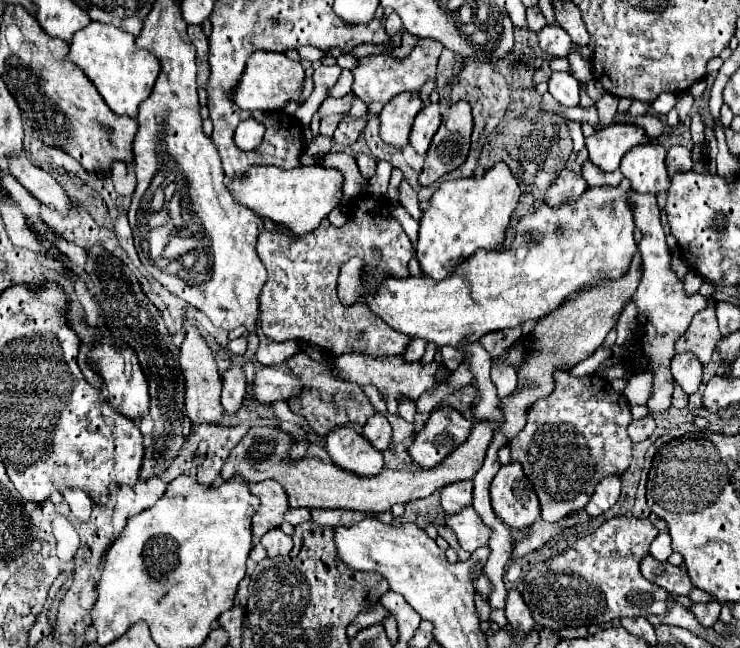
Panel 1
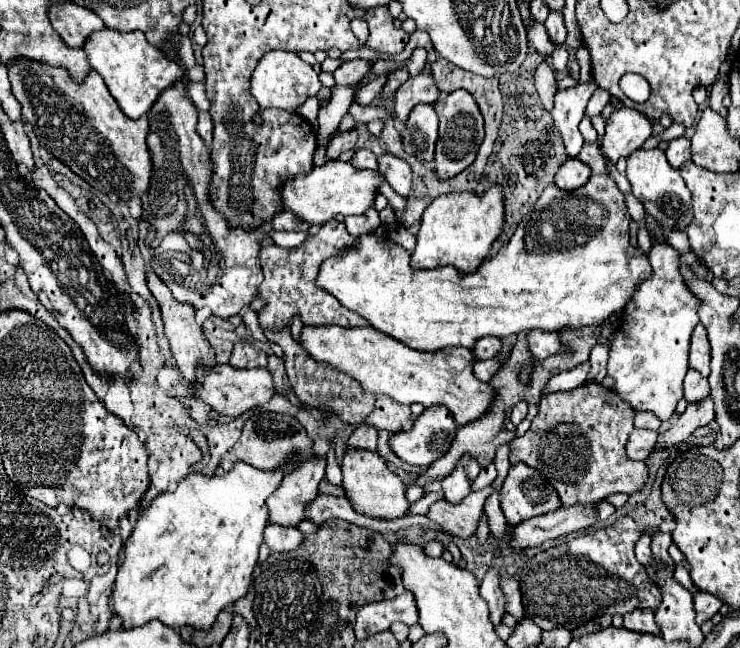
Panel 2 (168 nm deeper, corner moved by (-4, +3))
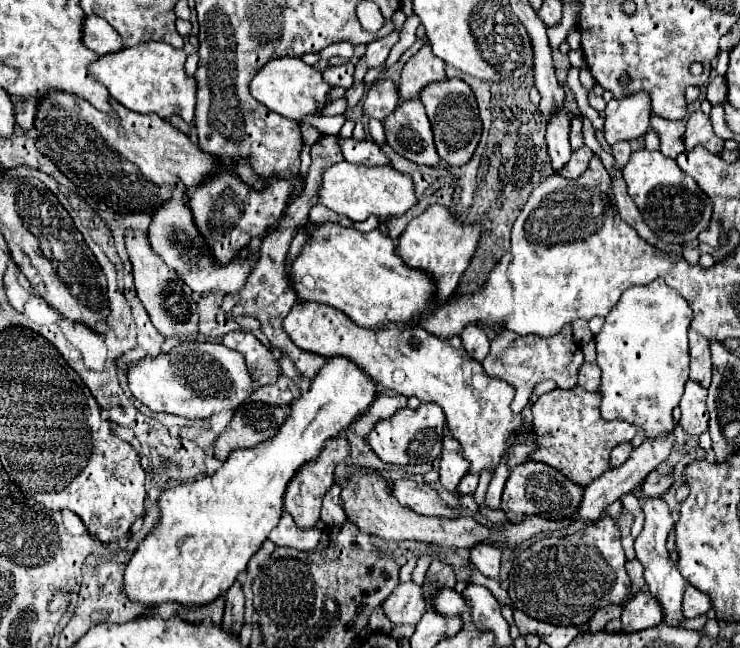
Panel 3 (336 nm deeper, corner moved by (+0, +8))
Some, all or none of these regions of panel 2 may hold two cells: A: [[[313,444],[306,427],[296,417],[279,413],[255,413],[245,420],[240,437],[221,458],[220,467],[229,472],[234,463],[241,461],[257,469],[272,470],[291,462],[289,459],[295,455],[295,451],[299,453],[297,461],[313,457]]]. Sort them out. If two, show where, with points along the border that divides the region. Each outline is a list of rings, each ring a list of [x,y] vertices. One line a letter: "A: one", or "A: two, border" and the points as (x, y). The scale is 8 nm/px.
A: one

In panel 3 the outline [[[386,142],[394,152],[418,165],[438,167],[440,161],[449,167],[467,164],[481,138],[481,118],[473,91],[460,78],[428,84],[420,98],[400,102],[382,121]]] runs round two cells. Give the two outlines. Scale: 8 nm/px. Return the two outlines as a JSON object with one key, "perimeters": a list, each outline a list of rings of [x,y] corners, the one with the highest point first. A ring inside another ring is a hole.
{"perimeters":[[[[460,78],[445,79],[428,84],[421,90],[420,100],[431,122],[436,152],[449,167],[467,164],[481,138],[481,118],[473,91]]],[[[420,98],[400,102],[397,108],[382,121],[386,142],[394,152],[418,165],[438,167],[441,158],[436,152],[431,122]]]]}

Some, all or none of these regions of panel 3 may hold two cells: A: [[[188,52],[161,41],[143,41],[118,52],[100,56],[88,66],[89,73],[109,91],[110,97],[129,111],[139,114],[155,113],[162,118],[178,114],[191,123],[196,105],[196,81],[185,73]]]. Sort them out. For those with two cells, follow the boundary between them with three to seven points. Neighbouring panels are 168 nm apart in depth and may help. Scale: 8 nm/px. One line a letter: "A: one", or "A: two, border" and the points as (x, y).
A: one

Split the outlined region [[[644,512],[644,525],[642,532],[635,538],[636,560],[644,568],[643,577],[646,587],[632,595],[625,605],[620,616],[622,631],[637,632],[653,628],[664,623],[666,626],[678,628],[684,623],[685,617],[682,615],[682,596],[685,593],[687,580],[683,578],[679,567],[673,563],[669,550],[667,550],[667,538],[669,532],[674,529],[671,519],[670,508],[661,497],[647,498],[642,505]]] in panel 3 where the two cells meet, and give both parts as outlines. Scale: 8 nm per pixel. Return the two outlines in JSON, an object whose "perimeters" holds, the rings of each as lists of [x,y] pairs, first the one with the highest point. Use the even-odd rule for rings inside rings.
{"perimeters":[[[[661,497],[647,498],[642,505],[644,512],[644,525],[642,532],[635,538],[636,560],[644,568],[643,577],[646,582],[646,590],[657,600],[662,608],[663,620],[666,626],[678,628],[684,623],[685,617],[682,615],[682,596],[685,593],[687,580],[683,578],[679,567],[673,563],[669,550],[667,550],[667,538],[669,532],[674,529],[674,523],[671,519],[670,508]]],[[[646,588],[632,595],[622,607],[620,621],[624,632],[637,632],[662,624],[662,608]]]]}

